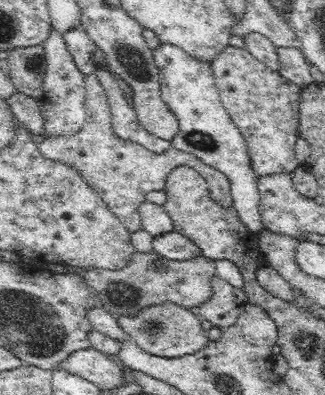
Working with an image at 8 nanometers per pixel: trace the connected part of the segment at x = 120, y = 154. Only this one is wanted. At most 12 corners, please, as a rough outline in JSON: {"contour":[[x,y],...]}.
{"contour":[[96,74],[84,75],[85,131],[38,143],[69,164],[130,232],[174,168],[200,172],[221,206],[230,181],[171,147],[115,134]]}

